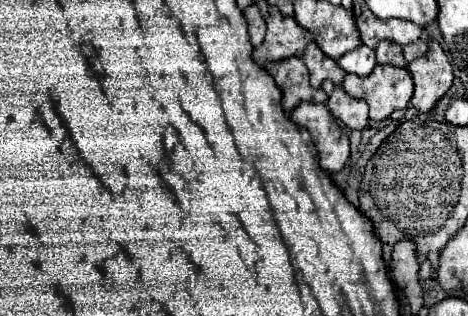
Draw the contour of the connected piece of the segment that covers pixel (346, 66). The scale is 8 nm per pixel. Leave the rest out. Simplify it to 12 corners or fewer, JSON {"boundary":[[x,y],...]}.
{"boundary":[[357,47],[337,61],[345,73],[365,77],[373,71],[375,51]]}

